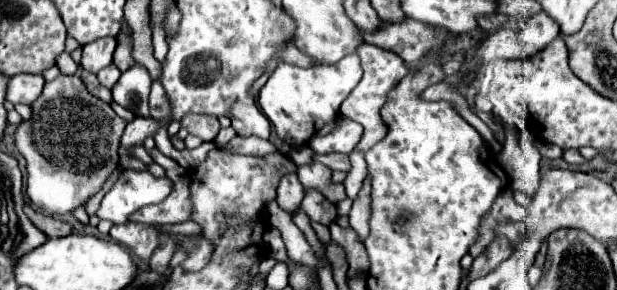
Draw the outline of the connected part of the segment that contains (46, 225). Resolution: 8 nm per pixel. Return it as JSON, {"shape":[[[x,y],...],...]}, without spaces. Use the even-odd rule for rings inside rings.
{"shape":[[[24,206],[24,212],[26,212],[26,216],[30,218],[30,222],[32,222],[38,230],[42,230],[46,236],[50,236],[50,238],[68,236],[68,234],[72,232],[72,226],[70,226],[70,224],[60,222],[60,220],[54,220],[54,218],[50,218],[50,216],[44,216],[42,212],[34,210],[32,206]]]}

